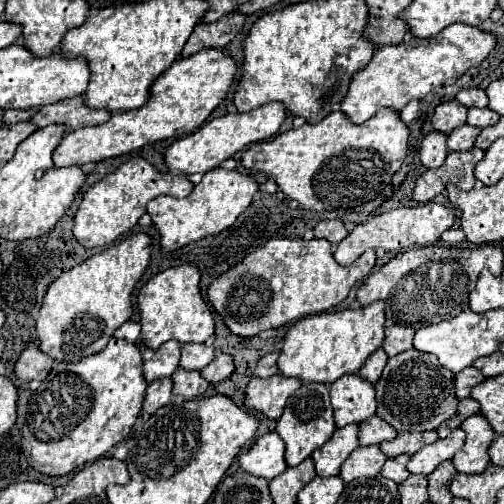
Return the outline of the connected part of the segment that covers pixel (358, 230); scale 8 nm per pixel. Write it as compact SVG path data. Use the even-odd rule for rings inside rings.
M423 203L417 207L399 207L381 215L371 217L369 221L357 225L335 249L335 259L341 265L351 265L359 259L359 255L367 249L385 249L385 251L401 251L409 247L423 247L423 245L433 245L435 241L441 239L443 231L451 229L455 223L455 209L445 207L441 203Z

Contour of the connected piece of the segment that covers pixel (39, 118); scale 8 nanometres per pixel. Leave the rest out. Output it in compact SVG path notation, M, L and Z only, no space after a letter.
M77 95L67 101L57 101L55 105L45 105L37 115L31 117L31 123L37 127L63 123L73 131L79 127L105 123L111 119L111 115L113 113L107 113L107 109L87 109L87 105L83 105L83 95Z

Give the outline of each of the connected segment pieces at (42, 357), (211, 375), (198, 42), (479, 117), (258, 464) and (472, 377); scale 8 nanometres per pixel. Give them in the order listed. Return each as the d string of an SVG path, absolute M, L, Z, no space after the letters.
M33 343L31 347L27 347L21 357L15 363L15 373L19 379L23 381L31 381L31 379L43 379L47 377L47 373L51 371L55 361L51 361L51 357L47 357L47 353L43 353L39 349L39 343Z
M227 353L217 355L205 369L201 369L201 375L209 383L219 383L219 381L227 379L231 373L233 373L233 357Z
M233 11L215 23L199 23L183 47L183 57L189 57L205 47L223 49L241 33L245 19L247 17L243 13Z
M471 107L471 109L469 109L469 115L467 115L467 123L469 123L469 125L477 125L477 127L495 125L499 119L501 119L501 115L495 113L495 111L491 111L489 107L483 107L483 109Z
M271 431L259 437L253 443L253 447L243 451L239 461L247 473L253 473L265 479L273 479L287 469L283 439L275 431Z
M465 367L463 371L459 371L455 375L455 395L459 399L467 399L471 395L471 389L479 383L483 383L485 377L483 373L479 373L479 369L475 367Z

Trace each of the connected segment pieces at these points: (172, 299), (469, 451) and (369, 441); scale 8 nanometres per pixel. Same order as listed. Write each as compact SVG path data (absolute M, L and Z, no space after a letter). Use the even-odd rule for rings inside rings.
M183 263L151 277L139 291L139 311L141 311L141 337L151 349L159 349L165 341L177 339L179 343L205 343L215 333L215 321L209 303L201 295L201 271L195 263Z
M481 413L467 417L461 427L467 433L467 441L463 449L455 453L453 465L459 473L483 473L491 463L489 447L495 439L495 431Z
M373 415L359 425L359 443L361 445L379 445L379 443L395 439L395 437L397 437L397 431L391 429L391 425L387 425L387 421L383 421L379 415Z

